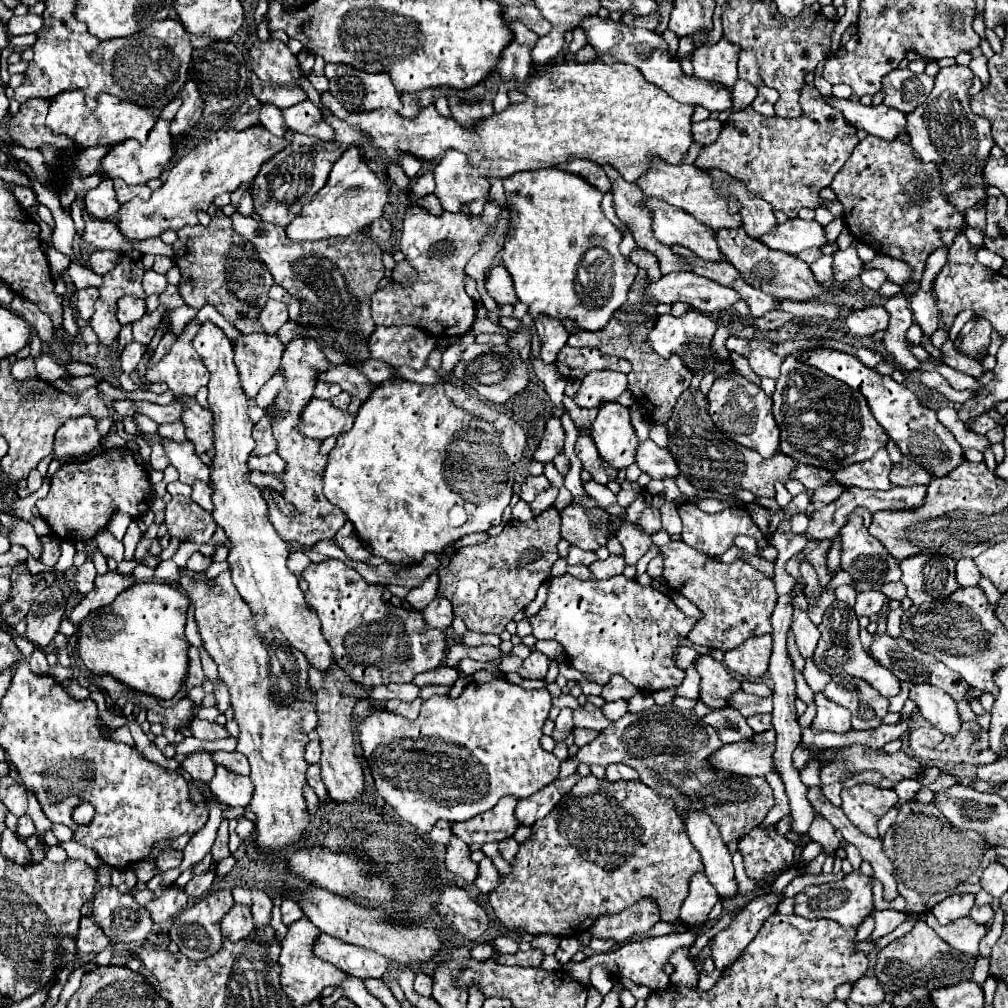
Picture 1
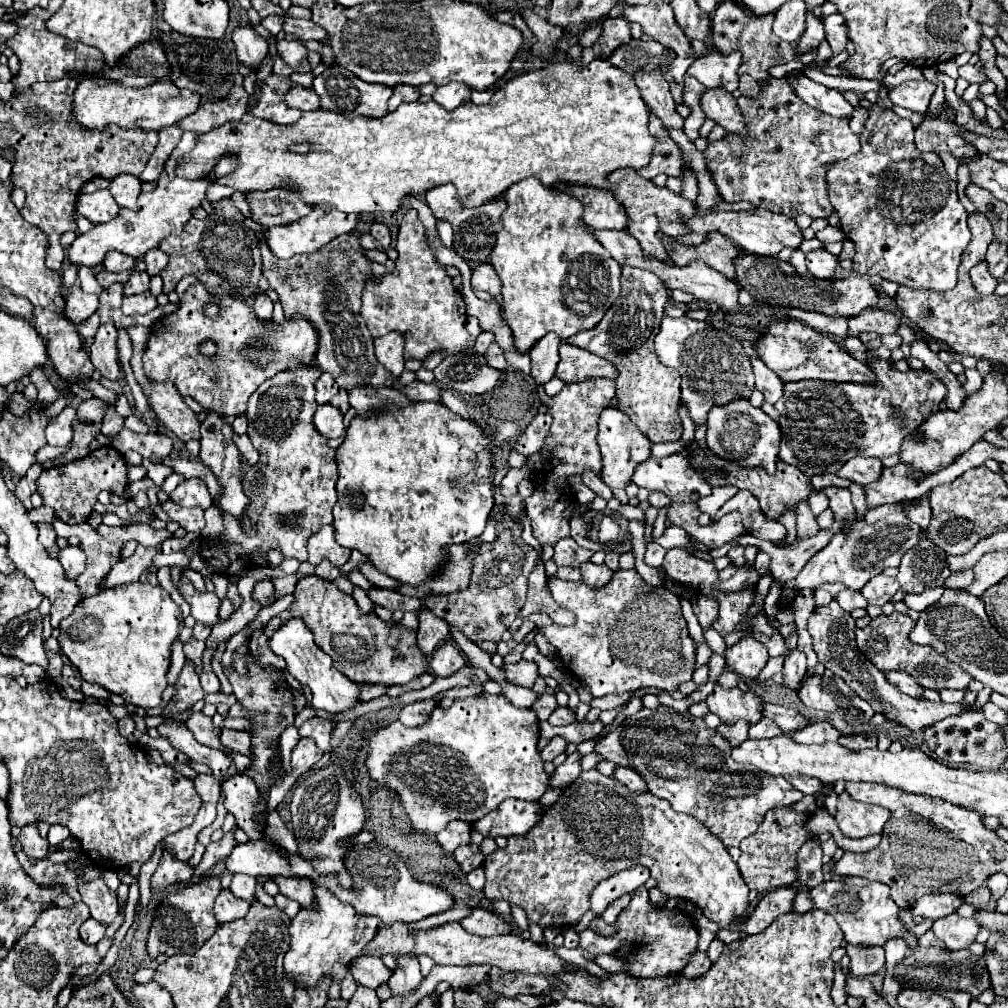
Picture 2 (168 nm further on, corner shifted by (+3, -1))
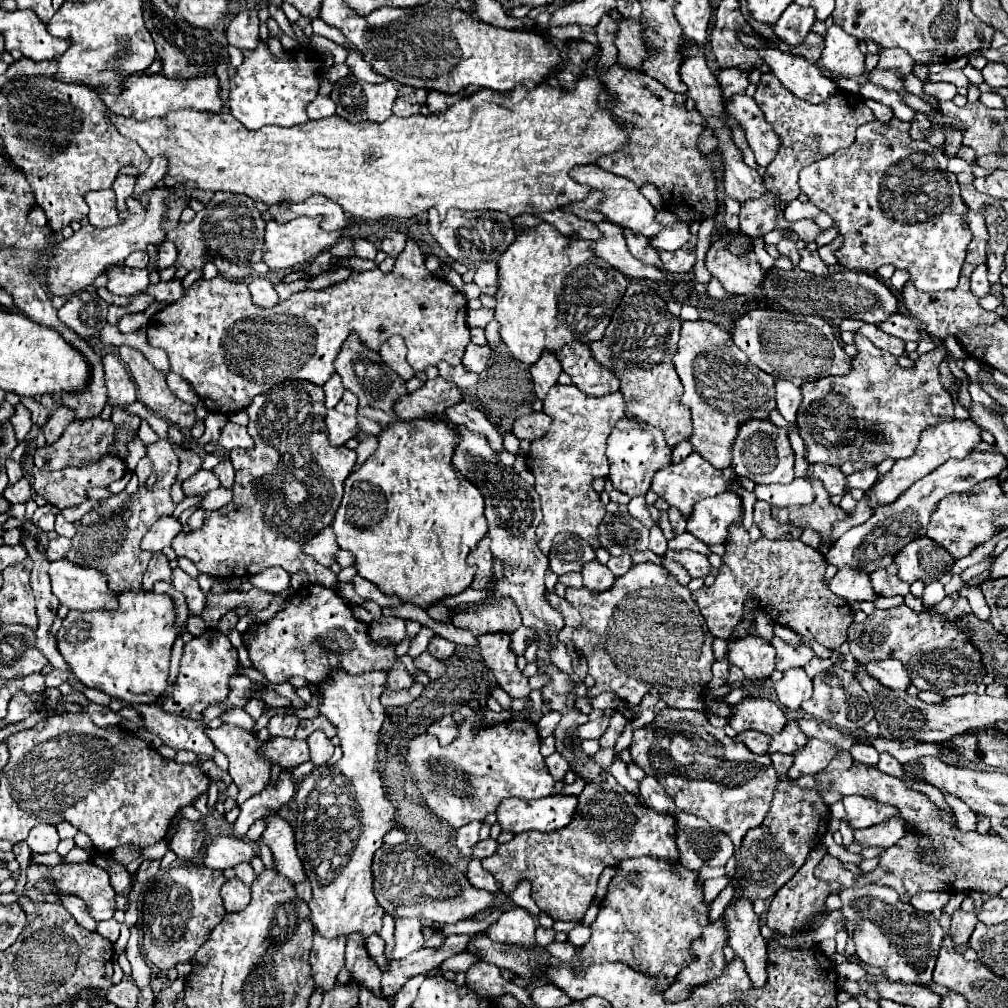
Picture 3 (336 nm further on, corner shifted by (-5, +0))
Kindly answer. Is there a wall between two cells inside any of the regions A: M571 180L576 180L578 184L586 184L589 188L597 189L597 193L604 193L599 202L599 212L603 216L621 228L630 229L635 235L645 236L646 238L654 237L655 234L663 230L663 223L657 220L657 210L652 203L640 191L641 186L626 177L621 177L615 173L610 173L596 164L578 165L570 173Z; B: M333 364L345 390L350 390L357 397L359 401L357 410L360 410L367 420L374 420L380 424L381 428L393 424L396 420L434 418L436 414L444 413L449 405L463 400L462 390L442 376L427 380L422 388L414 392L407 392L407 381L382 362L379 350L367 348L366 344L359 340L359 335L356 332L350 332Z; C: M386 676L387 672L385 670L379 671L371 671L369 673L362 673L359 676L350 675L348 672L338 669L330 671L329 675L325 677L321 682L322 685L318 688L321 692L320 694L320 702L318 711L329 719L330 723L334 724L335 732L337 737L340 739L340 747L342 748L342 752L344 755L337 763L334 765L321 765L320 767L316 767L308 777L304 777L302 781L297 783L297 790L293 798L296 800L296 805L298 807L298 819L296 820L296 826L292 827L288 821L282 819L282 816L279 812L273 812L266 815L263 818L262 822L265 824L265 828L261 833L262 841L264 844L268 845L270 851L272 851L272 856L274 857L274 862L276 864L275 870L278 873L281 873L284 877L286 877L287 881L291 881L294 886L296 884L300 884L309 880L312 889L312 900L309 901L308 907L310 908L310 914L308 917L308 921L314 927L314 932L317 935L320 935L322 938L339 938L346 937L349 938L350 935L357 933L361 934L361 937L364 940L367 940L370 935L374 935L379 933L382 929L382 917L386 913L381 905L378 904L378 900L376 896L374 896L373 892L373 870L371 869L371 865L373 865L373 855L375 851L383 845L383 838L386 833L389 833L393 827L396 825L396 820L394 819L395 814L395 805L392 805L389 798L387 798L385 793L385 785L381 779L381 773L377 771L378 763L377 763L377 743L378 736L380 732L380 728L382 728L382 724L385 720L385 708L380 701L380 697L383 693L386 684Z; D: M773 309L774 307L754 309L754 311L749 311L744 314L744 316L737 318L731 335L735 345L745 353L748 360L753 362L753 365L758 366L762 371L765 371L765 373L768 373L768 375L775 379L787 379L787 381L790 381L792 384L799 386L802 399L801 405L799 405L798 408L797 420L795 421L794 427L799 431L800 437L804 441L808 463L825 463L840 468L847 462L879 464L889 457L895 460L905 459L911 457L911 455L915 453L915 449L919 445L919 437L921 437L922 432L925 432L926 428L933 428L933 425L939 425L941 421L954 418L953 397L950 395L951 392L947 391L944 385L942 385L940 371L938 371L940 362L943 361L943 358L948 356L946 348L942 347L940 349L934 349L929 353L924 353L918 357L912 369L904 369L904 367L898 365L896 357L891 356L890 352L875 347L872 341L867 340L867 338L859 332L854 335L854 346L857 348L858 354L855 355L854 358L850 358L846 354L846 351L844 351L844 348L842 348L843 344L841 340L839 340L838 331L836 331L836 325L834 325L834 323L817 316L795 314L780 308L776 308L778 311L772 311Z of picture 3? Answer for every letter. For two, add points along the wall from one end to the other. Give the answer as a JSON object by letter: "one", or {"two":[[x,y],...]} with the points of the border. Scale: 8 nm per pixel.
{"A":"one","B":{"two":[[407,393],[392,406],[393,412],[399,419]]},"C":{"two":[[294,827],[292,832],[294,834],[295,847],[307,879]]},"D":{"two":[[852,358],[849,372],[843,375],[822,376],[804,382],[799,386]]}}

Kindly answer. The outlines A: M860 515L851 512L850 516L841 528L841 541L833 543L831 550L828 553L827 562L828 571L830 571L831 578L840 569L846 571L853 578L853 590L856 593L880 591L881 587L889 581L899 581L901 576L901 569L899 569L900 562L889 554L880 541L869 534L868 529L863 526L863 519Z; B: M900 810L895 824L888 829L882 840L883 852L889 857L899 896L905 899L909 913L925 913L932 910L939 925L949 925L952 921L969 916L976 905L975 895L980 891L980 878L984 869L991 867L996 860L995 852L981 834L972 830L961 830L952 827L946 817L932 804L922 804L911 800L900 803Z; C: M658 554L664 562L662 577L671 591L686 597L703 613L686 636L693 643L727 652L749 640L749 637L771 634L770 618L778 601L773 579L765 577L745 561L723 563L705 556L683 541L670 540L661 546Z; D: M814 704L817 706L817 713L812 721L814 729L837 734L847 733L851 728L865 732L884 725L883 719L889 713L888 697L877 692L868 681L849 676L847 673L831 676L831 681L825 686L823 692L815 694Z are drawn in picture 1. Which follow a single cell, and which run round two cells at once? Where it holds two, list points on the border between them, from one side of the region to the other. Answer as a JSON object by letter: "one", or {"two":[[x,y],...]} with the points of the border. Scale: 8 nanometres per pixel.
{"A":{"two":[[840,541],[839,555],[840,568]]},"B":{"two":[[974,895],[971,892],[953,893],[938,901],[932,909]]},"C":"one","D":{"two":[[822,692],[848,710],[852,727]]}}

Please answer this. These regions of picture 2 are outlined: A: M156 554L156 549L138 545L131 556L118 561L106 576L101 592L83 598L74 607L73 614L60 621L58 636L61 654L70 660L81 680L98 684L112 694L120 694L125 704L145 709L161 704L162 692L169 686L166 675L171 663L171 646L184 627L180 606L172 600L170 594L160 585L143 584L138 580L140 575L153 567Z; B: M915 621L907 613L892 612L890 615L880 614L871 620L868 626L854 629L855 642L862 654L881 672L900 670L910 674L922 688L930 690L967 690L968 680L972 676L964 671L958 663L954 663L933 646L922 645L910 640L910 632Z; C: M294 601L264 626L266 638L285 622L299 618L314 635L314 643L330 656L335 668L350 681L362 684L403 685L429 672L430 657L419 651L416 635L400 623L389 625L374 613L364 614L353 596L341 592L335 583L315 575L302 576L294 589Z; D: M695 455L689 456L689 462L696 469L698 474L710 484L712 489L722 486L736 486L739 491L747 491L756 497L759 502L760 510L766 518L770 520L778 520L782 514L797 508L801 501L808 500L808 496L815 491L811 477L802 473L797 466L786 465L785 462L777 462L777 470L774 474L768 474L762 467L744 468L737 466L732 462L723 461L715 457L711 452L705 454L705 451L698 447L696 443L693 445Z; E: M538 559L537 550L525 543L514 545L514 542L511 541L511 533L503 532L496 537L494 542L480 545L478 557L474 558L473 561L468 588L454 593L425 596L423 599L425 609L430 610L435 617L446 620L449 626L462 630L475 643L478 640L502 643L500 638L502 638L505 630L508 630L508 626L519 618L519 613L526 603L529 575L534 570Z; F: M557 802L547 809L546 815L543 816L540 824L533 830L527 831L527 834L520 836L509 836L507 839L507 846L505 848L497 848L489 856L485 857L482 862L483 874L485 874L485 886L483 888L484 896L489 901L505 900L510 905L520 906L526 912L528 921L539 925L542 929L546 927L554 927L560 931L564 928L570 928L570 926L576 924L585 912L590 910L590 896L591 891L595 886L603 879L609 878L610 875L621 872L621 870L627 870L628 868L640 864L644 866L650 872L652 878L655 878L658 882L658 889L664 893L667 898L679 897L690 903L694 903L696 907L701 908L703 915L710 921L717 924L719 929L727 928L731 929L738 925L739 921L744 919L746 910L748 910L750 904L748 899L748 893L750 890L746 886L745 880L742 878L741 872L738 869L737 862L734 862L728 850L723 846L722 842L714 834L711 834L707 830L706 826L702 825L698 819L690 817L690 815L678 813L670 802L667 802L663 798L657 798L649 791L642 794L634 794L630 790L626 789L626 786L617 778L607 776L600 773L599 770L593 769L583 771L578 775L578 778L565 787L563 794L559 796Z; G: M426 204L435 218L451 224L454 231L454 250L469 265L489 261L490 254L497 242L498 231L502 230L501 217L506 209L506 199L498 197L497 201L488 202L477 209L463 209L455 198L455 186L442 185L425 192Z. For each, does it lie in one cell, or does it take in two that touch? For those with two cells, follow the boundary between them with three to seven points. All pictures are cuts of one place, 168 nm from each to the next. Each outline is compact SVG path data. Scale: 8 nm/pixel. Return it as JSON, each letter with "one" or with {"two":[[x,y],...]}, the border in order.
{"A":{"two":[[138,581],[120,584],[102,588]]},"B":"one","C":"one","D":"one","E":"one","F":"one","G":"one"}

